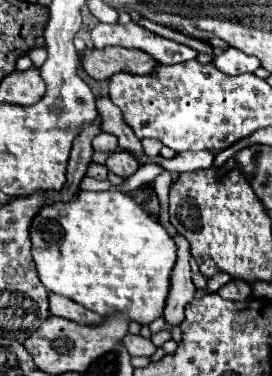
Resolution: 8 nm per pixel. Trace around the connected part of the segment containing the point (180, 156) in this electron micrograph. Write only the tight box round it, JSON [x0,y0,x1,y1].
[163,151,215,173]

